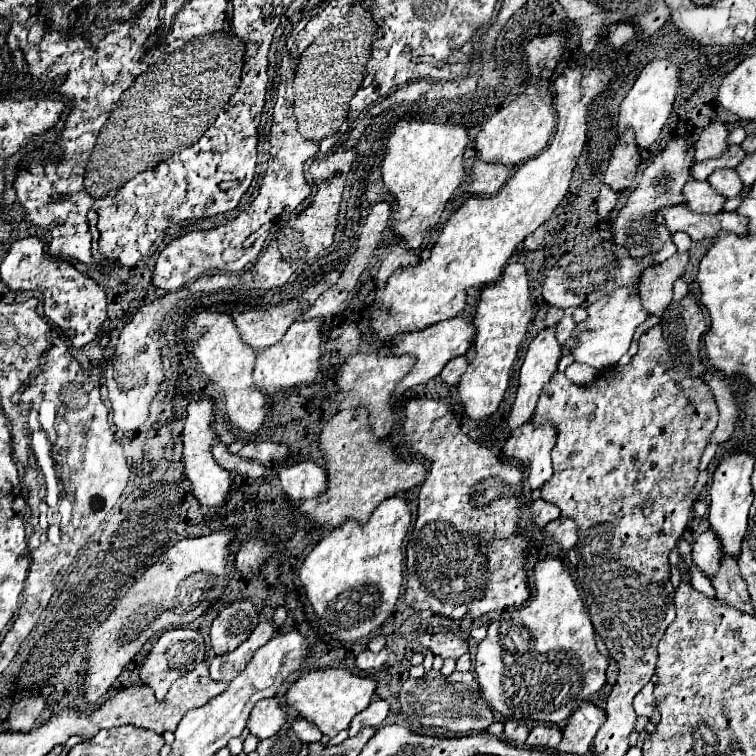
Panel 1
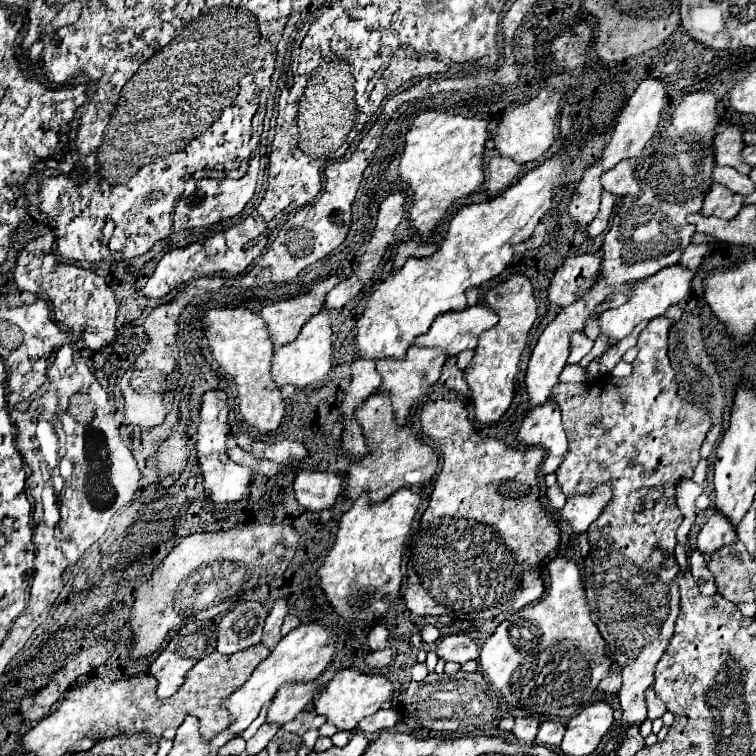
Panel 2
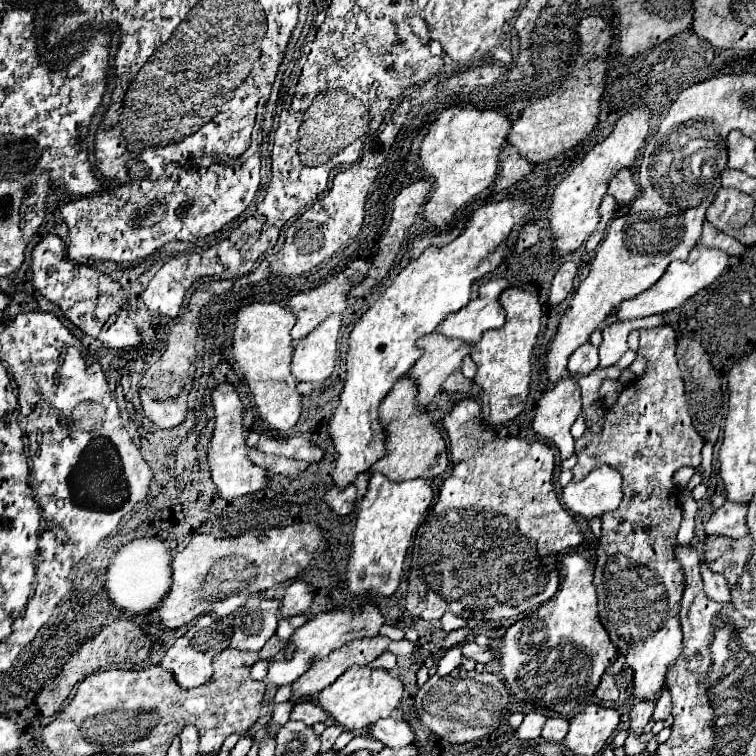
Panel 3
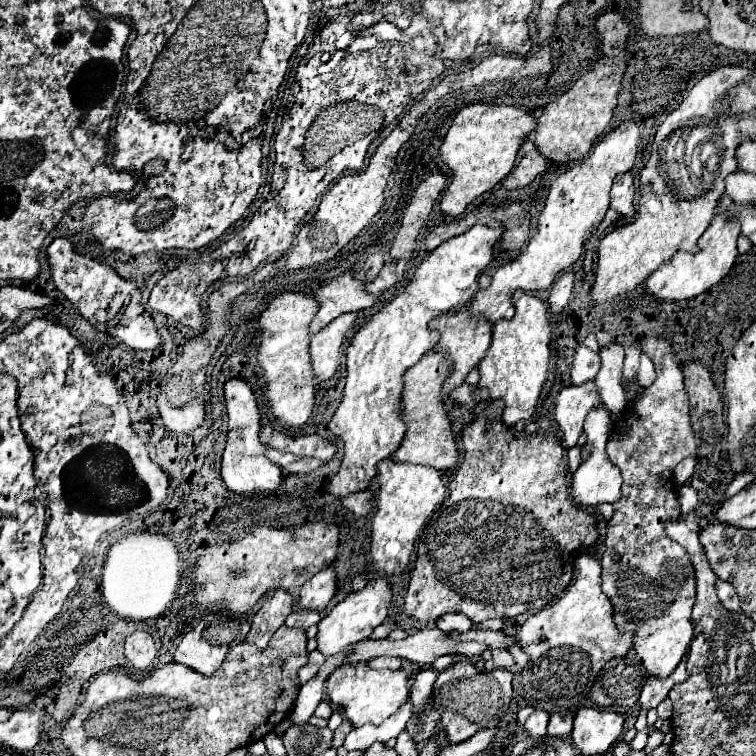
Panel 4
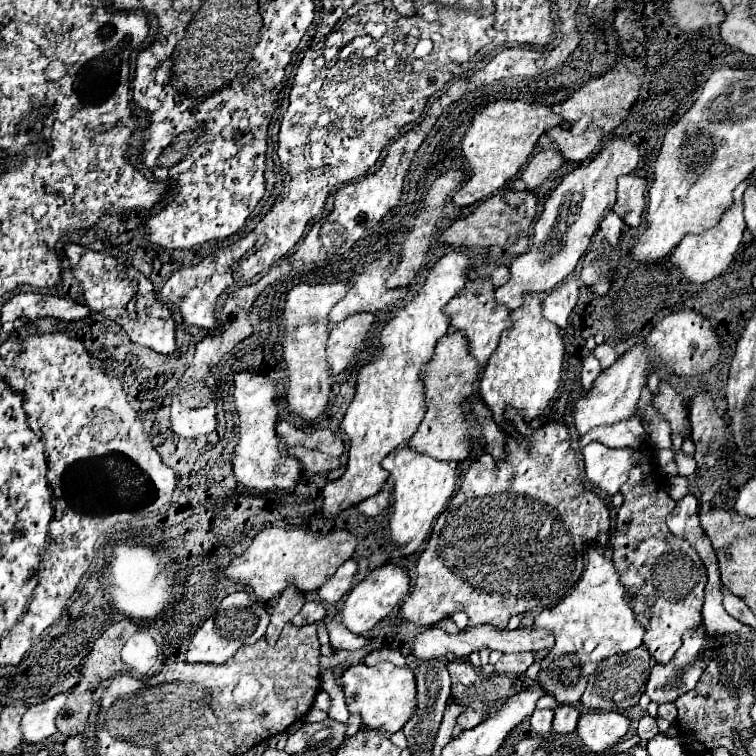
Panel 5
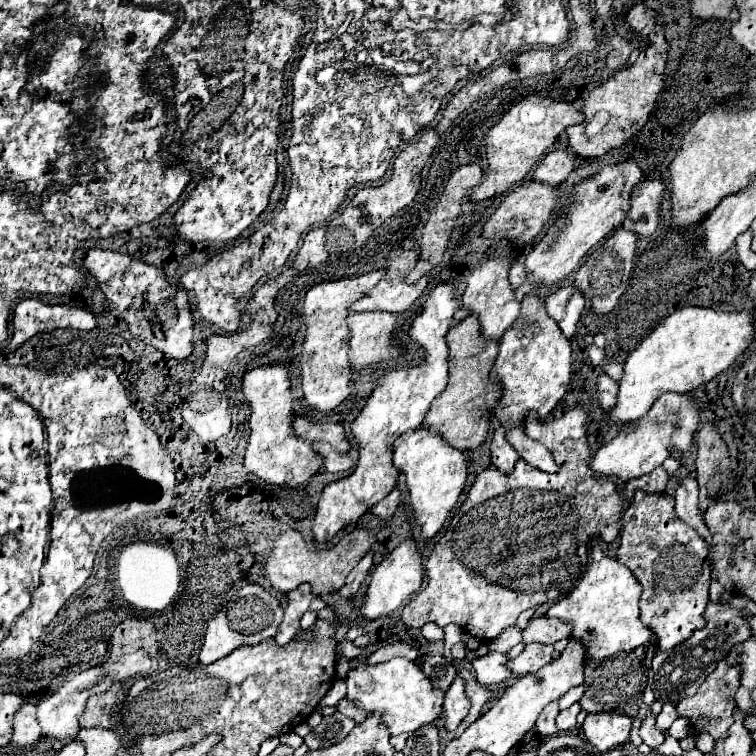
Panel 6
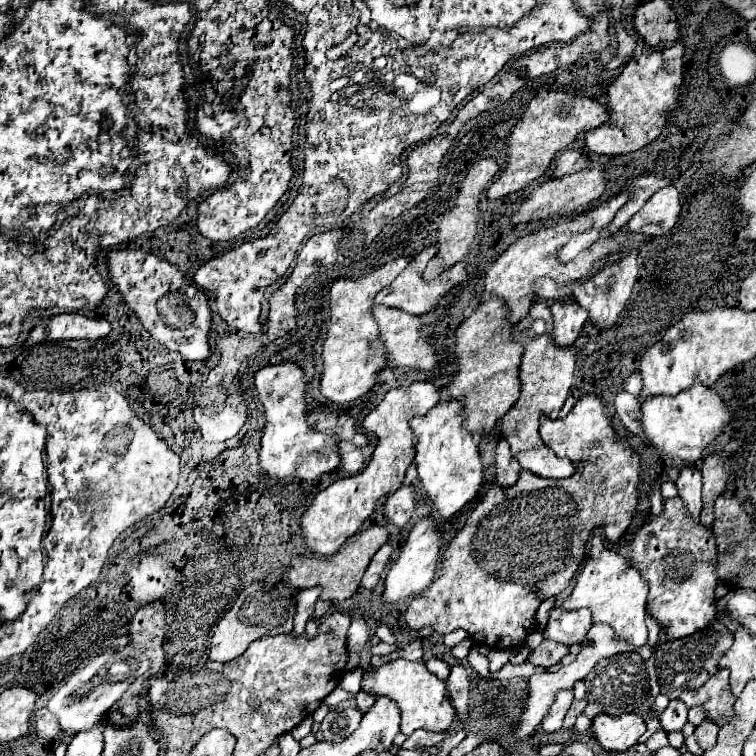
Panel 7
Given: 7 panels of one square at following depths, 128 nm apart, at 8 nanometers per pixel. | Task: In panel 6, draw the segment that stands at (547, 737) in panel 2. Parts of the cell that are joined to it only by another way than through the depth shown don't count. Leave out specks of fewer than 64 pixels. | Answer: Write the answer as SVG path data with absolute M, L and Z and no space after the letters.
M578 702L572 704L570 708L562 710L562 712L558 714L558 718L556 718L556 726L558 726L558 730L560 730L560 732L574 732L574 730L578 728L578 724L576 724L576 716L578 716L578 712L580 712L580 704L578 704Z

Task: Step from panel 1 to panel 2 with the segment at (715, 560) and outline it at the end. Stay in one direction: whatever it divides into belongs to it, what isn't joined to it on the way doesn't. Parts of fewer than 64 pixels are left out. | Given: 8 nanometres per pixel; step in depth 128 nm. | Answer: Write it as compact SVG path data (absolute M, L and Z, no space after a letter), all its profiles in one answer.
M716 512L714 516L710 516L710 520L702 526L698 534L698 552L710 558L722 546L728 546L736 540L738 538L736 538L736 530L732 528L732 524L722 514Z

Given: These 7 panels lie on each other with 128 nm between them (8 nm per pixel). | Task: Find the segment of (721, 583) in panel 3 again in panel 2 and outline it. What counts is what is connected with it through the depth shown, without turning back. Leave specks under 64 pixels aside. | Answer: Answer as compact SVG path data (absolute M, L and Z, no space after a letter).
M692 550L688 560L690 560L690 572L692 572L692 576L694 576L694 580L696 580L698 588L700 588L700 592L702 592L704 596L712 596L712 594L716 594L714 578L712 578L708 566L706 566L704 556L702 556L698 550Z

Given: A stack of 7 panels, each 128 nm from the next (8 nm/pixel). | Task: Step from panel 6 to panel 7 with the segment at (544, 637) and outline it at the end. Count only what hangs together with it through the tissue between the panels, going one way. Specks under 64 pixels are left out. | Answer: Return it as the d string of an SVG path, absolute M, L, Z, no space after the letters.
M552 608L548 612L548 622L542 630L546 640L556 640L560 644L580 644L592 626L590 610L572 610L566 612L562 608Z

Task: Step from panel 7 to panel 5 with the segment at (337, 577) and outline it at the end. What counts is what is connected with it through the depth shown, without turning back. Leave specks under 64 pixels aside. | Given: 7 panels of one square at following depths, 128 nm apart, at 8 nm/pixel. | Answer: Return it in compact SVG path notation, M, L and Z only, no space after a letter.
M262 528L250 542L250 548L240 556L234 556L224 570L230 582L244 586L244 592L254 596L258 602L266 602L278 596L288 584L302 592L318 590L328 576L336 572L340 564L352 558L356 538L346 530L330 530L328 534L316 536L308 530L286 530L286 528Z

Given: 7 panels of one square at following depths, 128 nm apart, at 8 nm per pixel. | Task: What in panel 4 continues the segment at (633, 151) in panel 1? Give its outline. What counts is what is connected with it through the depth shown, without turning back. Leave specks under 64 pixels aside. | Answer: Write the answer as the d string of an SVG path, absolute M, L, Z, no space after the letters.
M630 172L616 176L612 184L612 200L610 206L620 212L622 216L632 216L634 214L634 176Z

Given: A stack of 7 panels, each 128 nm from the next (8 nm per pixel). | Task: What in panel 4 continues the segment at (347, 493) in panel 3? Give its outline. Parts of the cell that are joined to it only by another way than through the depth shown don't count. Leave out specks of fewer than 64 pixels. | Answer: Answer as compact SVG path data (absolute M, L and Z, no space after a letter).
M370 490L354 492L354 494L348 494L346 498L342 498L342 506L356 516L366 516L370 512L370 508L374 506L374 496Z

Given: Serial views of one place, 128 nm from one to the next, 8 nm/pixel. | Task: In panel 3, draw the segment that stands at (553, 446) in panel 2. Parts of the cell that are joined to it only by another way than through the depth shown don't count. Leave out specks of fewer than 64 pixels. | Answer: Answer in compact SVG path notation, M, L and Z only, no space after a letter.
M560 380L536 406L532 430L552 442L562 460L574 454L574 438L570 436L570 428L580 414L580 404L578 386L572 380Z

